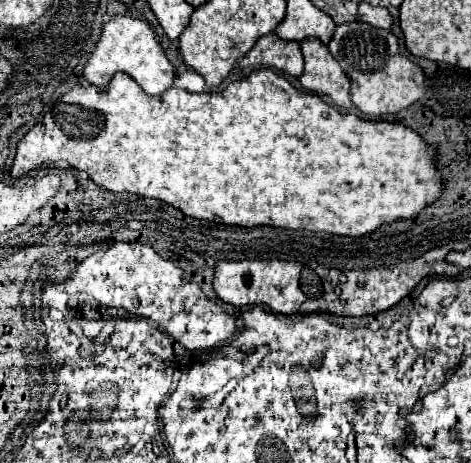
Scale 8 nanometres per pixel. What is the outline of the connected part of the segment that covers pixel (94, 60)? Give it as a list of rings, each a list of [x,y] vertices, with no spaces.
[[[115,16],[103,26],[101,38],[83,70],[83,78],[93,86],[109,88],[109,82],[117,72],[129,74],[147,94],[163,94],[169,86],[173,86],[173,80],[177,76],[175,66],[167,60],[147,22],[129,16]]]

